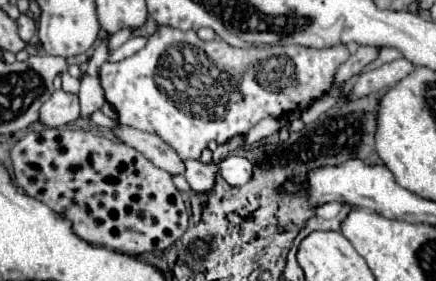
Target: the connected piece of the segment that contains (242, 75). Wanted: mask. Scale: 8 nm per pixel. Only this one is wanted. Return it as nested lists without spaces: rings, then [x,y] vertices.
[[[159,26],[155,34],[147,40],[145,48],[141,48],[137,54],[115,64],[105,62],[101,66],[99,78],[107,102],[119,114],[119,124],[157,134],[183,160],[197,160],[211,140],[215,140],[217,144],[227,144],[235,136],[245,136],[263,118],[283,118],[291,112],[303,112],[313,102],[321,100],[327,92],[331,92],[335,70],[339,70],[339,66],[347,58],[349,50],[343,44],[325,50],[303,46],[235,48],[221,38],[203,42],[191,30],[181,32],[171,26]]]

